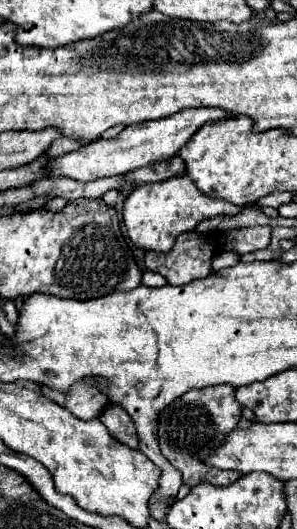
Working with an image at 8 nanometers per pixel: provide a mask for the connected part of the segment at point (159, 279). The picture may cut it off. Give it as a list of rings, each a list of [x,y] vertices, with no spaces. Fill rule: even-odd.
[[[145,270],[145,272],[143,272],[143,280],[141,280],[141,284],[149,286],[149,288],[161,288],[161,286],[167,284],[167,280],[165,280],[161,274],[157,274],[157,272],[149,272],[149,270]]]

